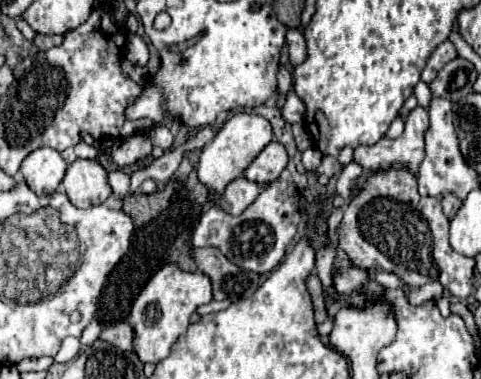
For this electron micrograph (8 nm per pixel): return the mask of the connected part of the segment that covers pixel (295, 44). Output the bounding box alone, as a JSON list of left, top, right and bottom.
[286,29,308,67]

